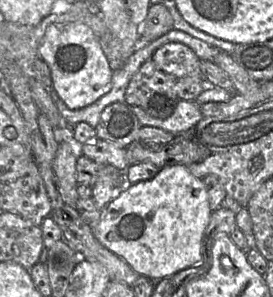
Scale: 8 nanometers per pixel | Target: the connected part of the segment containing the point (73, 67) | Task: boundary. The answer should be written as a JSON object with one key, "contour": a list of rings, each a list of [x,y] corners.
{"contour":[[[52,22],[45,30],[38,53],[50,69],[52,84],[57,95],[69,109],[87,107],[111,88],[113,71],[101,43],[93,31],[83,23]]]}

